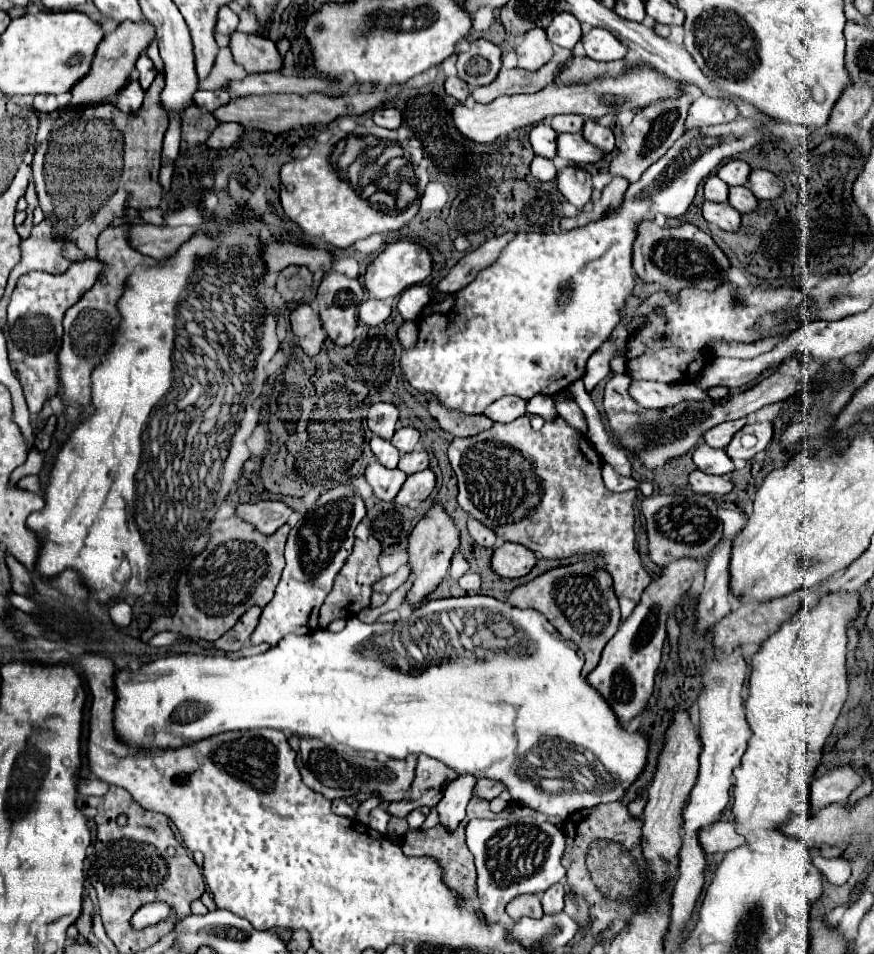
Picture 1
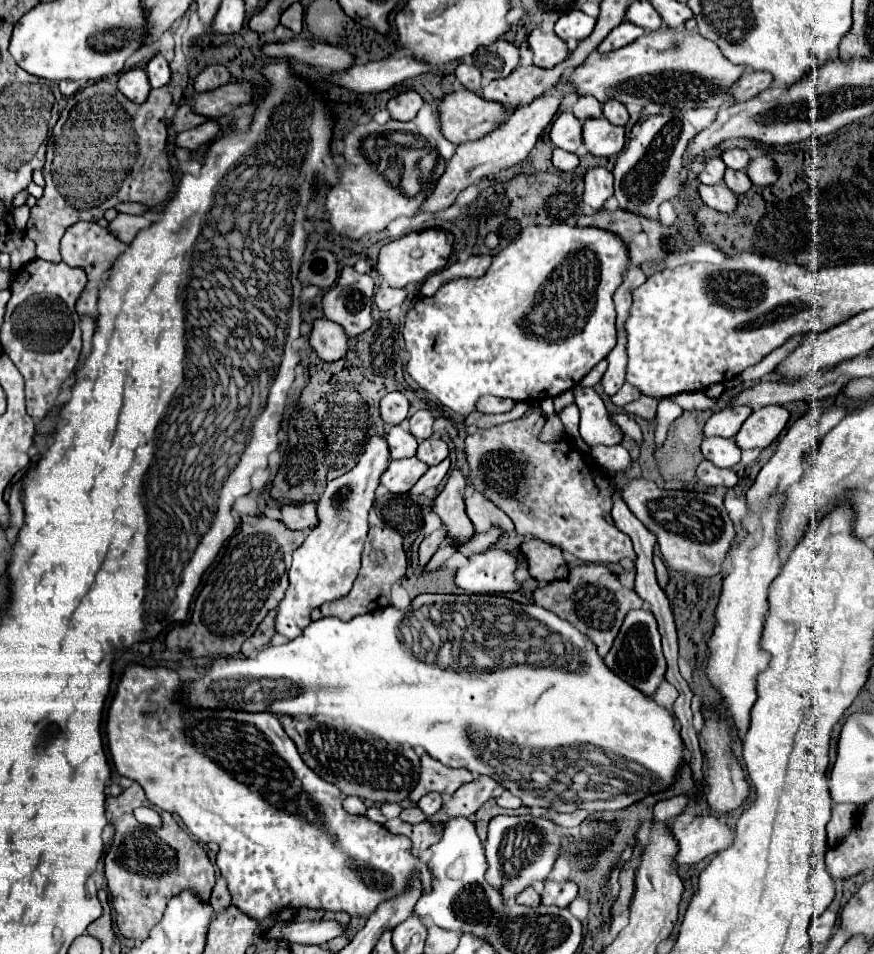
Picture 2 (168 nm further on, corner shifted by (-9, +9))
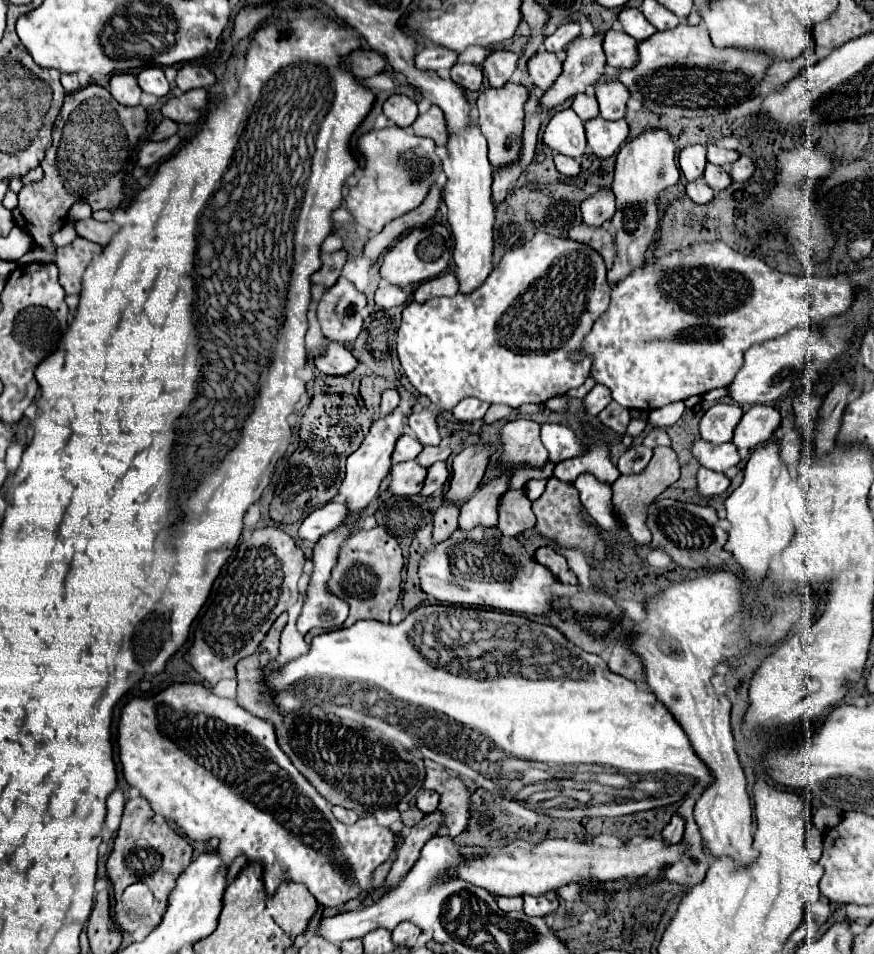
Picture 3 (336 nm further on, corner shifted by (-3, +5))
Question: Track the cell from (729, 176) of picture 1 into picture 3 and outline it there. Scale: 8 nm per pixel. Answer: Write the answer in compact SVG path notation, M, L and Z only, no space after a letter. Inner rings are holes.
M710 144L708 146L708 162L710 164L716 164L716 166L724 166L728 168L732 162L736 162L740 158L738 152L734 150L726 150L726 148L720 148L716 144Z

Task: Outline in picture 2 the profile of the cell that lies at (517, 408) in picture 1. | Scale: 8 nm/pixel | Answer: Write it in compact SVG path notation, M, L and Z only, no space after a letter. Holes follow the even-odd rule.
M482 396L476 402L476 410L484 414L498 414L498 412L508 412L514 406L512 400L500 400L496 396Z

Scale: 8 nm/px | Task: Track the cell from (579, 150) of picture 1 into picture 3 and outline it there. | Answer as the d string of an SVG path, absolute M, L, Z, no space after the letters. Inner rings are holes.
M598 116L594 120L588 120L584 126L586 126L586 140L590 152L598 158L614 156L628 136L626 120L608 122L602 116Z

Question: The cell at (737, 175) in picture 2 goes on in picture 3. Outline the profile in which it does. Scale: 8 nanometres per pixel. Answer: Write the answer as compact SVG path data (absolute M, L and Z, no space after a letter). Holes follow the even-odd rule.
M708 164L708 166L706 166L704 180L706 180L706 184L708 184L714 192L726 190L726 188L732 184L730 174L728 174L722 166L714 166L714 164Z

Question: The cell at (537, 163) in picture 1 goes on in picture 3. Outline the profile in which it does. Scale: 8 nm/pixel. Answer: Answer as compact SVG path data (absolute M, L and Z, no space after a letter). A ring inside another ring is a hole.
M554 154L554 164L556 164L558 172L564 174L564 176L576 176L580 172L578 160L568 158L568 156L562 156L562 154Z

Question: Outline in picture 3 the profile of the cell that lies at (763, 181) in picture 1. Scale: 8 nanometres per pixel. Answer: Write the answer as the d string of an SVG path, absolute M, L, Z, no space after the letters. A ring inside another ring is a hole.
M740 156L730 168L730 176L734 182L746 182L754 176L754 162L748 156Z

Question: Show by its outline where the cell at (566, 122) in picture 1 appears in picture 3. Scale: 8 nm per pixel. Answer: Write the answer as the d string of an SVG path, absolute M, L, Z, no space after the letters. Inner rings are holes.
M578 94L572 102L572 110L578 114L578 118L582 122L588 122L592 118L596 118L600 112L598 112L598 102L594 96L588 96L588 94Z

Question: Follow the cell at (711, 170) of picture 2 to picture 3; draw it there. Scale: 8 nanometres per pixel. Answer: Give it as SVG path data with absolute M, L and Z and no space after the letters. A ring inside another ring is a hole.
M700 144L684 148L680 152L680 156L678 156L678 164L680 164L680 170L684 172L684 176L686 176L688 182L694 182L696 178L702 178L704 168L708 164L708 160L706 160L706 148L700 146Z

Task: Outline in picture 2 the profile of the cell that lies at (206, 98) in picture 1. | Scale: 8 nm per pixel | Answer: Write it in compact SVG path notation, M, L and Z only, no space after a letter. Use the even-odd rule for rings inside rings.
M208 66L196 76L194 90L206 92L206 90L214 90L214 88L228 84L228 82L230 82L230 72L224 66Z

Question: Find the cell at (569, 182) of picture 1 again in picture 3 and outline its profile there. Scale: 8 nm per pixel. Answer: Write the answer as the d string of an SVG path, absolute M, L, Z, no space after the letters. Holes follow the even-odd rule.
M602 188L598 192L594 192L592 196L588 196L582 204L582 218L586 224L590 226L602 226L606 220L612 218L614 214L614 192L610 188Z

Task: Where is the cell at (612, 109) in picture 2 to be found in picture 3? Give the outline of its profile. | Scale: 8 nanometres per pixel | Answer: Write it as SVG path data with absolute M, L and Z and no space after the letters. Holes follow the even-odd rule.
M616 80L600 82L596 86L596 100L600 104L600 116L606 120L624 118L628 96L630 94L626 92L626 88L622 84L618 84Z

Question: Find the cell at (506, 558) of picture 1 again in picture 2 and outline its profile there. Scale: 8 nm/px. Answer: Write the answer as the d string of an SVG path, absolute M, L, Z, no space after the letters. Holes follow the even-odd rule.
M532 538L522 544L522 552L528 558L528 572L532 578L552 582L568 576L568 566L560 548Z

